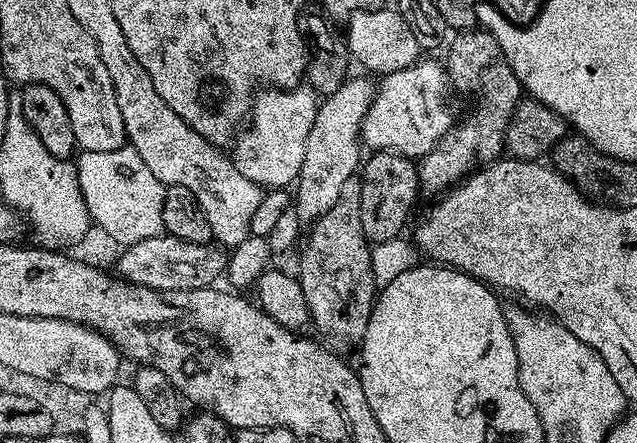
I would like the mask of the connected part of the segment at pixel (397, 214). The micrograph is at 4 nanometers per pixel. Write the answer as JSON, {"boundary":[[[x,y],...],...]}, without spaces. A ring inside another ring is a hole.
{"boundary":[[[374,151],[373,156],[364,161],[359,172],[361,185],[361,205],[359,206],[359,222],[363,222],[366,241],[394,239],[395,234],[401,234],[409,215],[413,212],[413,202],[419,197],[419,185],[417,182],[417,166],[410,157],[400,156],[397,152]]]}

